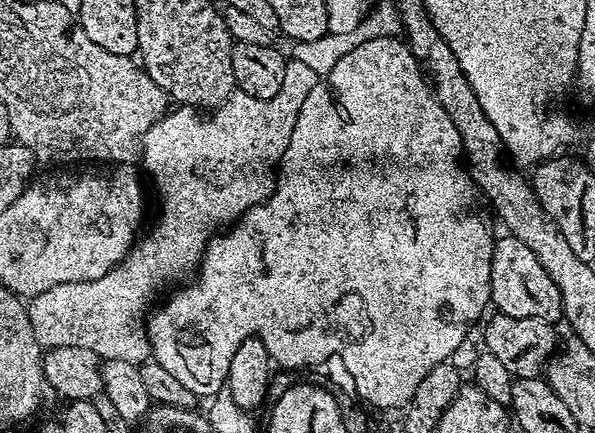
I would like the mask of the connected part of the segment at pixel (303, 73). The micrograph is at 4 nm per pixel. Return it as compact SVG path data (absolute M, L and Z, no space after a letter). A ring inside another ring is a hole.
M293 62L290 67L290 77L284 83L282 89L278 93L278 97L273 99L259 99L258 97L250 97L243 93L233 93L233 95L221 105L211 112L212 119L203 119L203 114L197 113L193 108L183 105L177 106L175 109L169 110L164 118L159 119L147 134L144 135L142 141L142 164L146 170L152 174L152 179L158 186L164 187L164 212L160 215L160 220L152 227L152 232L148 236L145 234L139 240L139 243L132 249L128 258L116 267L110 273L106 273L102 277L98 277L94 281L82 281L81 283L67 283L66 285L54 285L54 289L46 289L46 293L38 293L31 296L30 302L27 304L30 324L34 329L34 336L40 342L42 348L61 347L62 345L78 345L81 349L90 349L95 355L99 355L101 360L117 359L118 361L130 361L131 363L140 365L152 355L152 345L148 341L148 328L146 326L146 316L149 314L150 306L148 302L152 299L152 294L163 285L167 279L180 279L183 275L188 275L197 270L200 266L200 260L204 258L204 250L208 244L212 242L214 236L221 229L227 228L236 222L251 209L257 207L260 203L265 203L276 190L278 182L278 171L272 166L275 163L283 164L288 147L291 145L291 137L295 133L295 125L300 117L300 110L306 105L306 99L310 97L314 88L318 86L318 76L314 69L310 69L310 65L305 63Z

